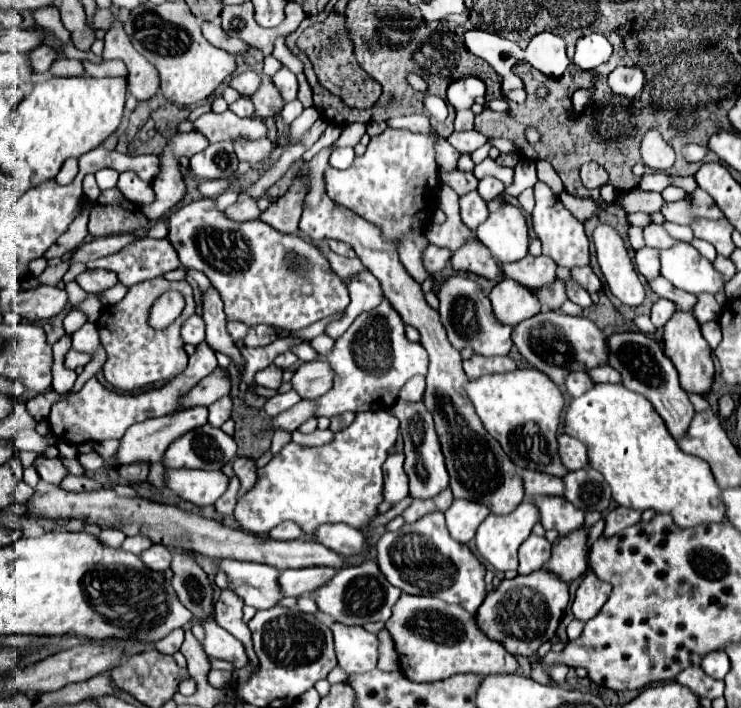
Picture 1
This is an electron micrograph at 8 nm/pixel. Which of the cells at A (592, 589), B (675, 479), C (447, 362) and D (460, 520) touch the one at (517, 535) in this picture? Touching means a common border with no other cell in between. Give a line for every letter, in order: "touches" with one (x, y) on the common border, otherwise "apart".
A: apart
B: apart
C: touches (509, 512)
D: touches (478, 527)

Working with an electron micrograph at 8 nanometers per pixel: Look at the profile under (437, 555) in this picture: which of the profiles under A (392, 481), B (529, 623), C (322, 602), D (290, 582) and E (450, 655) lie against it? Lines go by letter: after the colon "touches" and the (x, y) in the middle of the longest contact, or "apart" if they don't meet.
A: apart
B: touches (480, 604)
C: touches (385, 576)
D: apart
E: touches (440, 600)

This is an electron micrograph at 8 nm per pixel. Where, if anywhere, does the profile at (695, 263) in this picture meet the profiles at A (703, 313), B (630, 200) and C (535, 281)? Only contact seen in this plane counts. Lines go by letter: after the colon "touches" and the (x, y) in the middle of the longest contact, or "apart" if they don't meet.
A: touches (706, 292)
B: apart
C: apart

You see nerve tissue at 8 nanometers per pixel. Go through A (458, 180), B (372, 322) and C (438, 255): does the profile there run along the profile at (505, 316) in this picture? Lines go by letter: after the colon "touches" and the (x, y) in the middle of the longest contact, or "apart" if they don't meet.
A: apart
B: apart
C: apart

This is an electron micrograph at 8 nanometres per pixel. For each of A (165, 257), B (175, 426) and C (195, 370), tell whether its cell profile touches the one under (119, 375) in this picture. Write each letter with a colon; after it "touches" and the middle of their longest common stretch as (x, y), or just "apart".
A: touches (145, 280)
B: apart
C: touches (179, 374)

